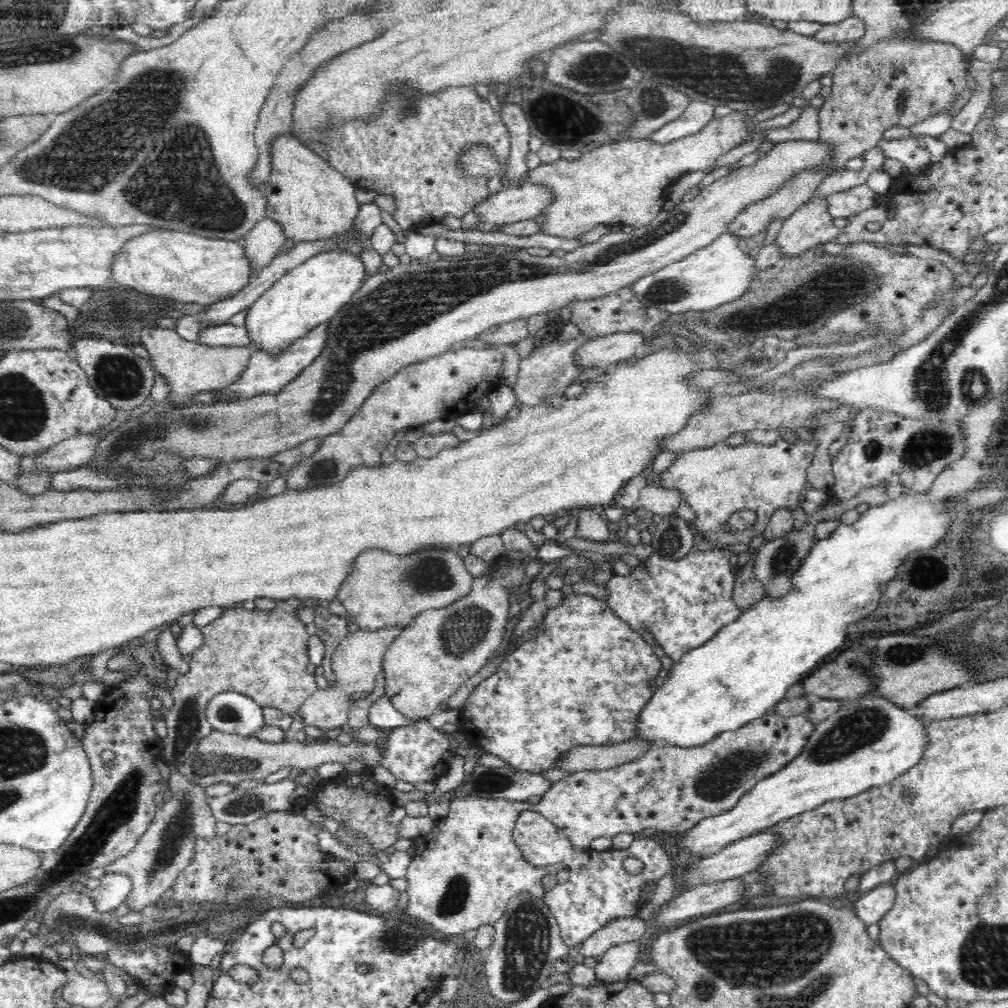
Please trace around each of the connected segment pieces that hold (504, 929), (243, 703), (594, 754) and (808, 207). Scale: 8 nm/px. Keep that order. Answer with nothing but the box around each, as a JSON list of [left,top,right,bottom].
[[484,892,568,1006],[206,691,266,737],[562,737,652,773],[775,197,841,258]]

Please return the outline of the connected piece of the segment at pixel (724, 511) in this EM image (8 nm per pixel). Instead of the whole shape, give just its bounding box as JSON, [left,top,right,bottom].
[660,438,817,545]

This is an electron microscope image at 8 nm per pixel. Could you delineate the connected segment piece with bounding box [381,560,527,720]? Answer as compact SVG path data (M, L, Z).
M520 560L518 566L508 564L498 570L490 568L490 575L473 577L470 594L446 607L421 612L414 622L408 624L400 632L400 636L392 641L383 654L381 670L385 678L384 696L390 699L396 710L413 720L430 716L438 712L438 706L450 698L463 682L488 664L491 654L500 646L505 636L510 614L510 590L520 590L522 580L526 576L525 562L527 560Z

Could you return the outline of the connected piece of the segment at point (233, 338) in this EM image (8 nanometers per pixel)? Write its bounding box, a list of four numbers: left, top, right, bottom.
[197,323,251,347]

